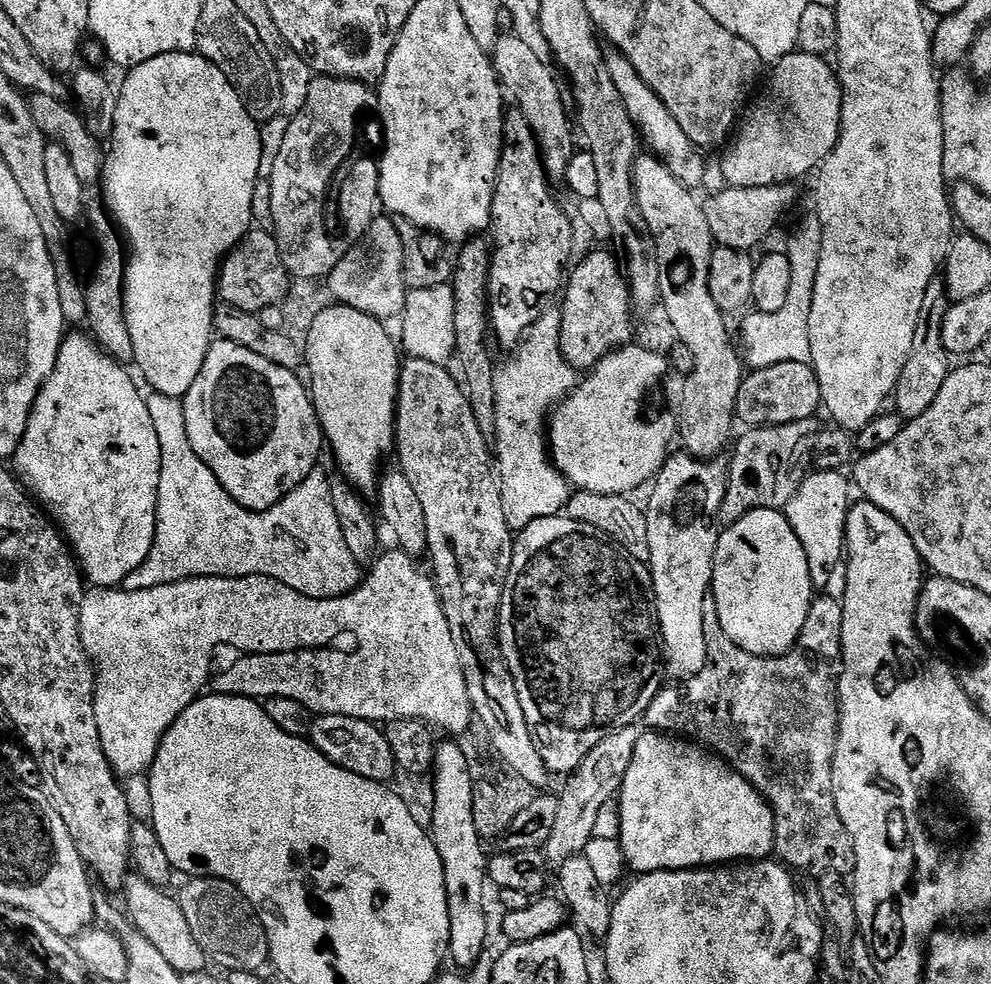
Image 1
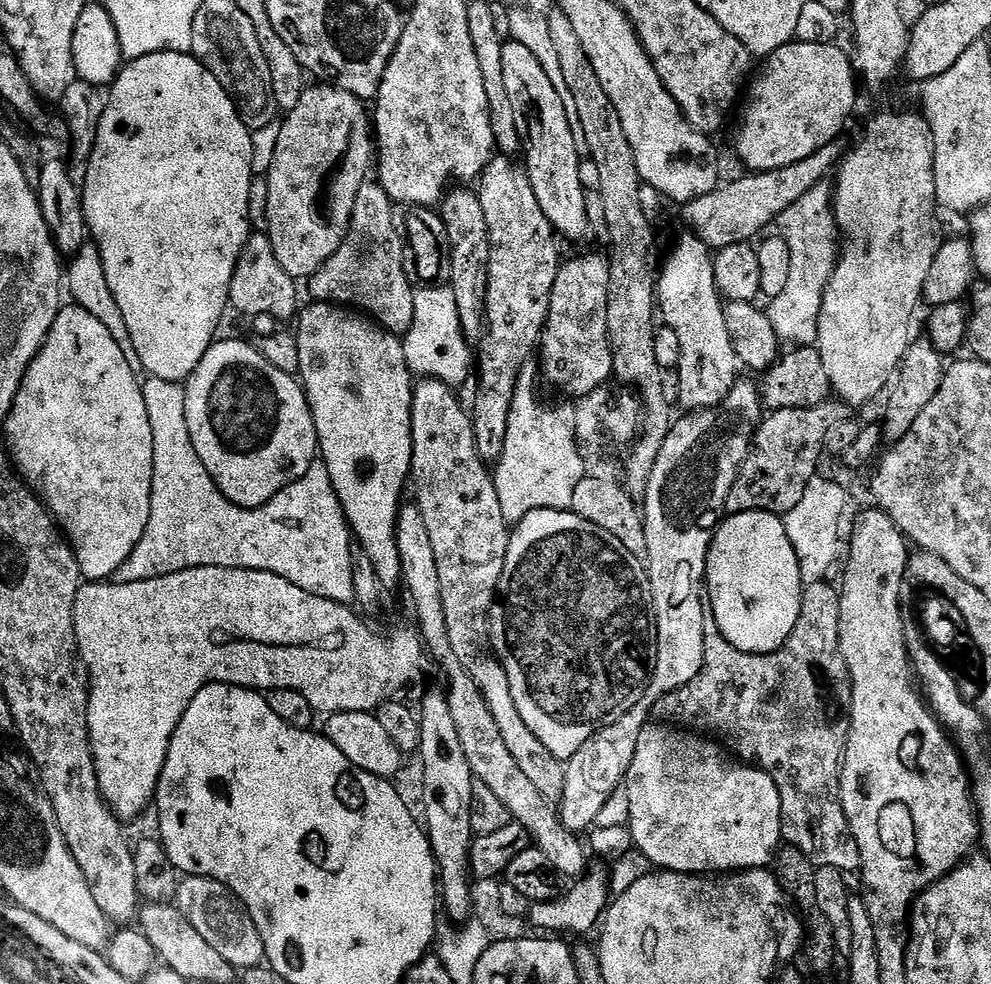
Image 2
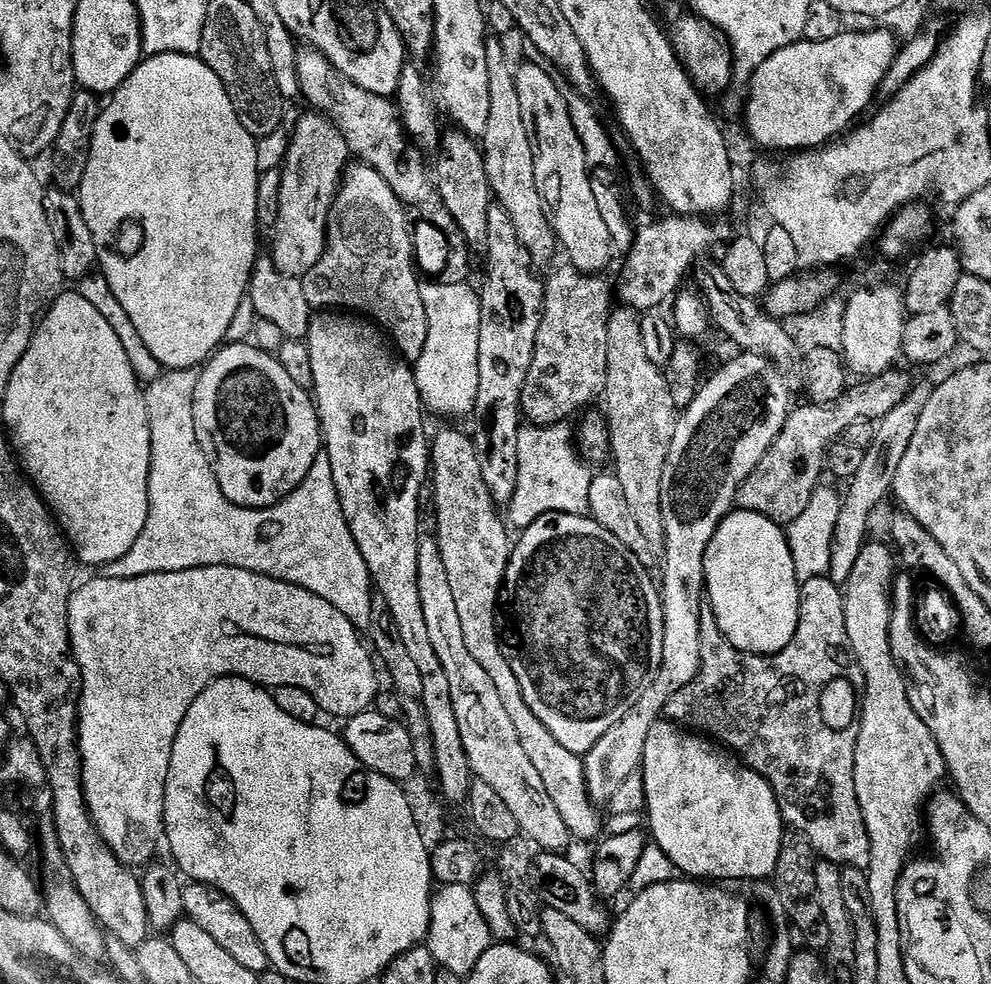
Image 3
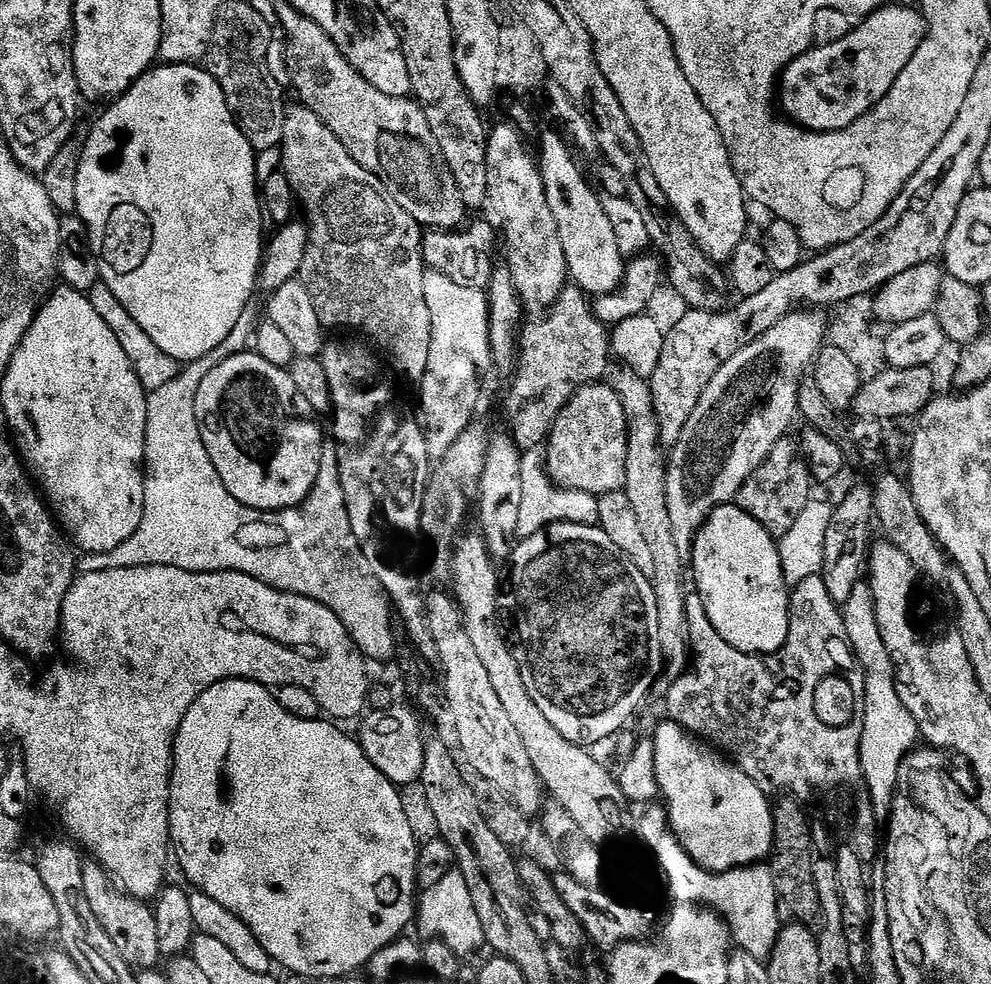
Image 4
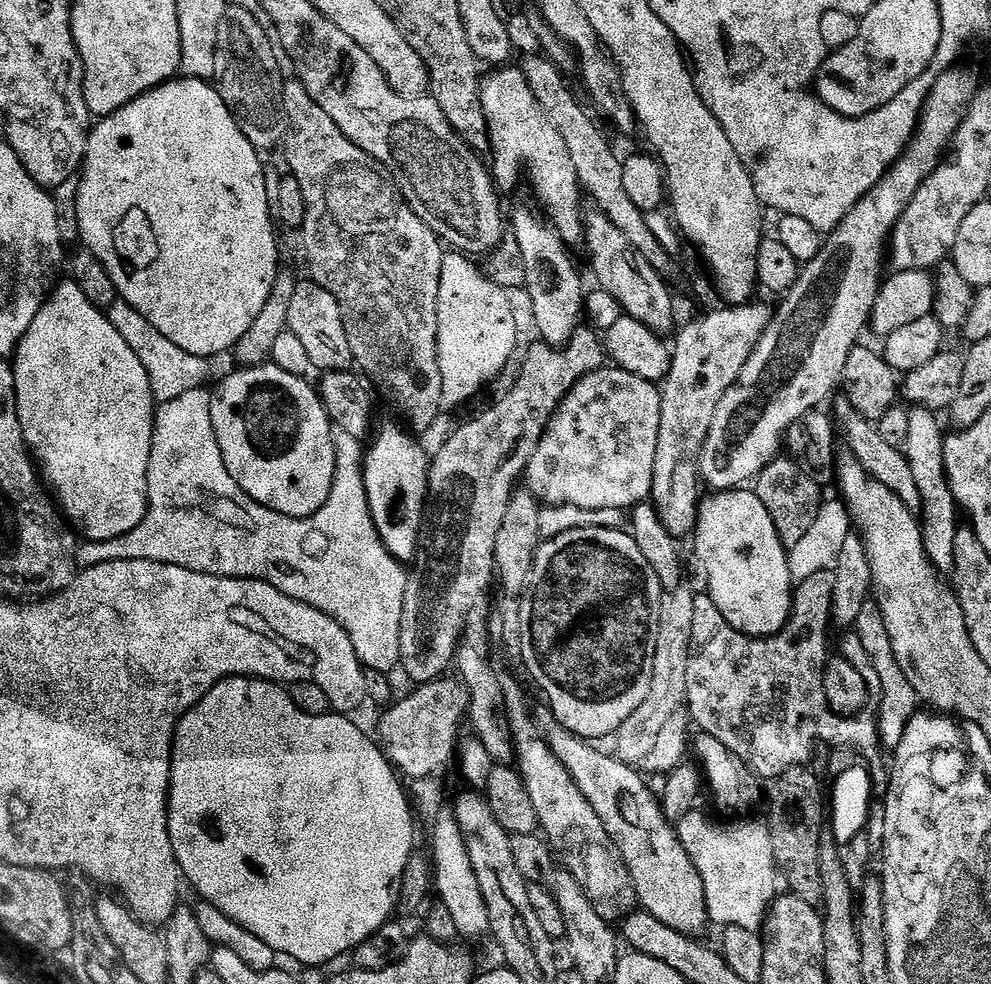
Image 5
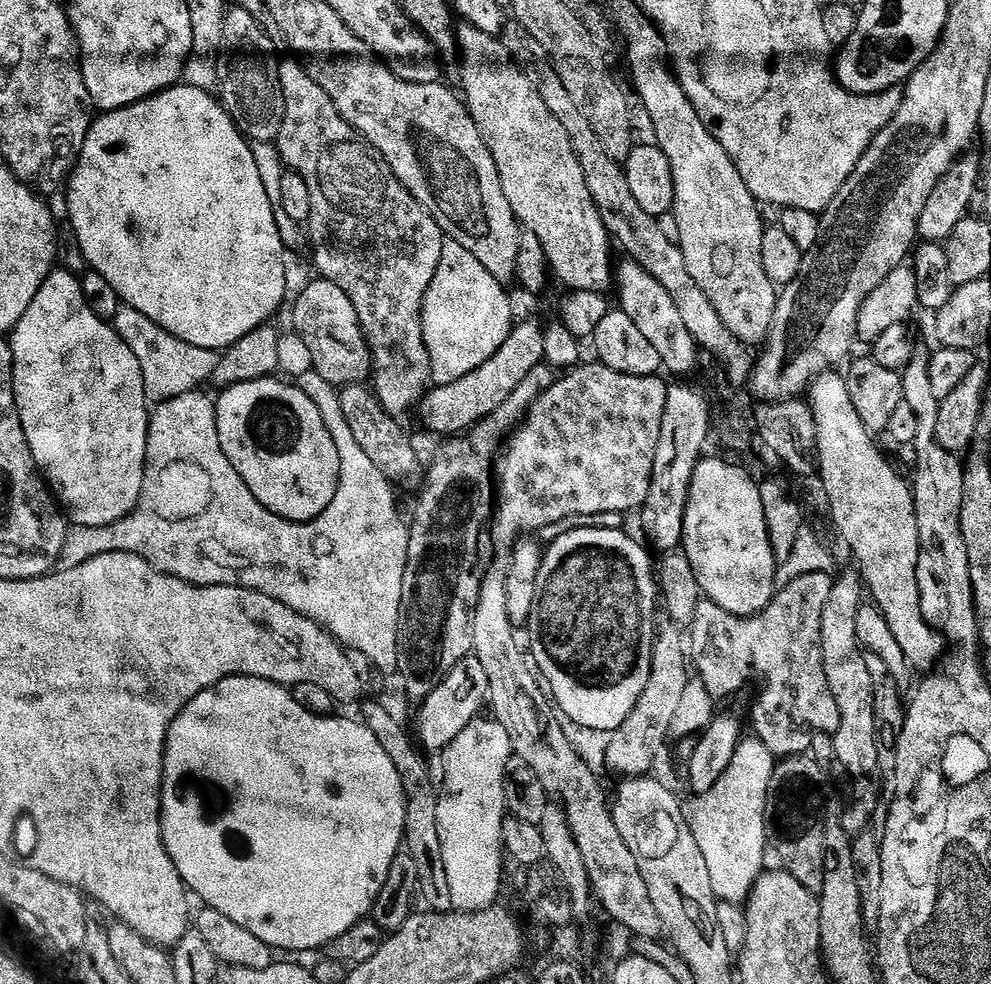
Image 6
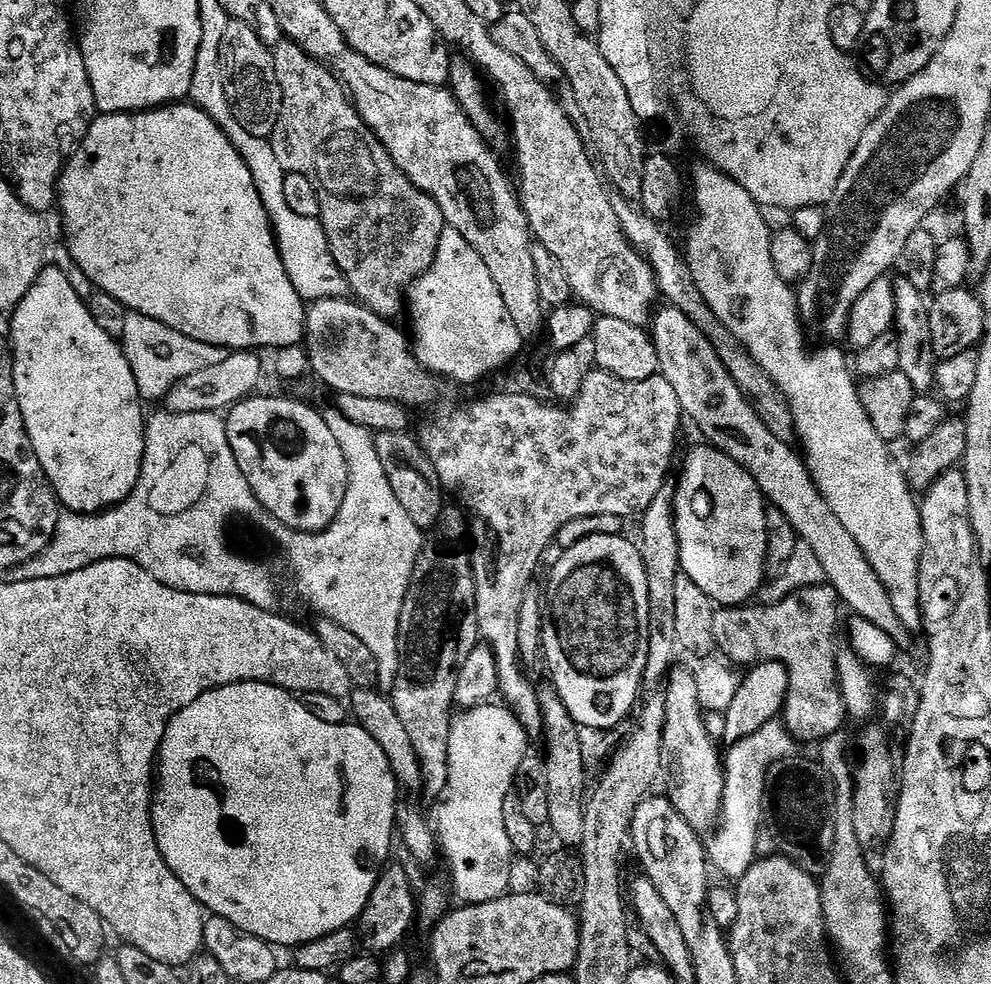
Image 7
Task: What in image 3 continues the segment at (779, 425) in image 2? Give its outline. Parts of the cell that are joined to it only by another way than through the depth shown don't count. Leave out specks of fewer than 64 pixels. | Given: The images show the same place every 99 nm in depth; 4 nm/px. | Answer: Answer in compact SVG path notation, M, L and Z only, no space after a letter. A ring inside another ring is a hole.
M889 370L881 376L861 379L853 383L833 404L805 403L805 408L793 407L788 421L782 426L778 438L758 466L742 482L734 501L737 509L762 514L774 523L787 526L810 506L810 498L821 483L820 475L826 472L826 457L833 444L841 439L848 426L863 420L878 422L912 393L914 380L904 372Z

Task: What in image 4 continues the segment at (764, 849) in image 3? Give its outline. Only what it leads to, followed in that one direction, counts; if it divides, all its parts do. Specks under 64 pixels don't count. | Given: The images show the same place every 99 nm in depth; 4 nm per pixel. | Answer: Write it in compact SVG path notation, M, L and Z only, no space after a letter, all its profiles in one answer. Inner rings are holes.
M665 719L663 723L657 726L656 736L651 737L652 764L656 768L660 796L668 809L670 829L688 852L689 858L707 872L729 872L767 861L771 857L776 838L772 821L774 808L769 797L741 768L721 755L715 747L693 736L673 720Z

